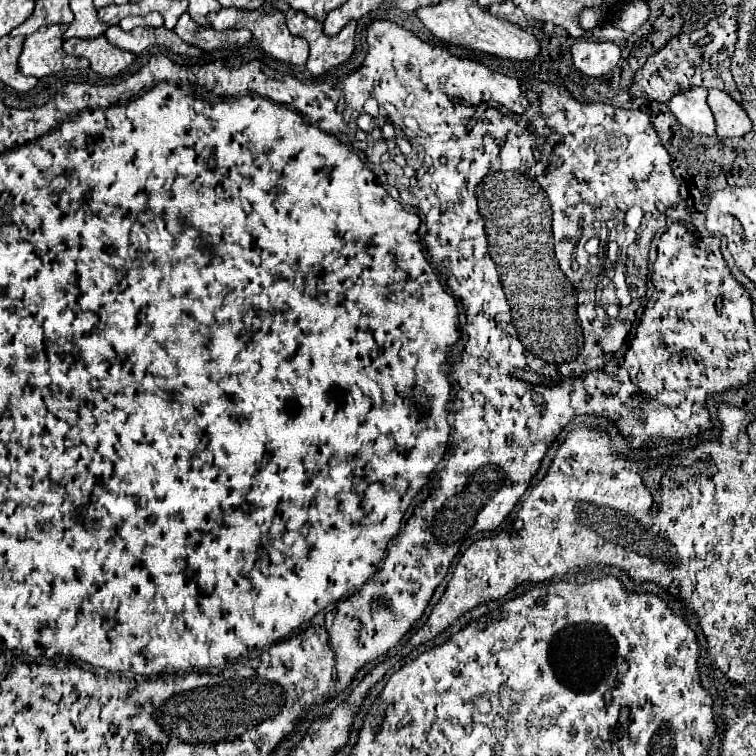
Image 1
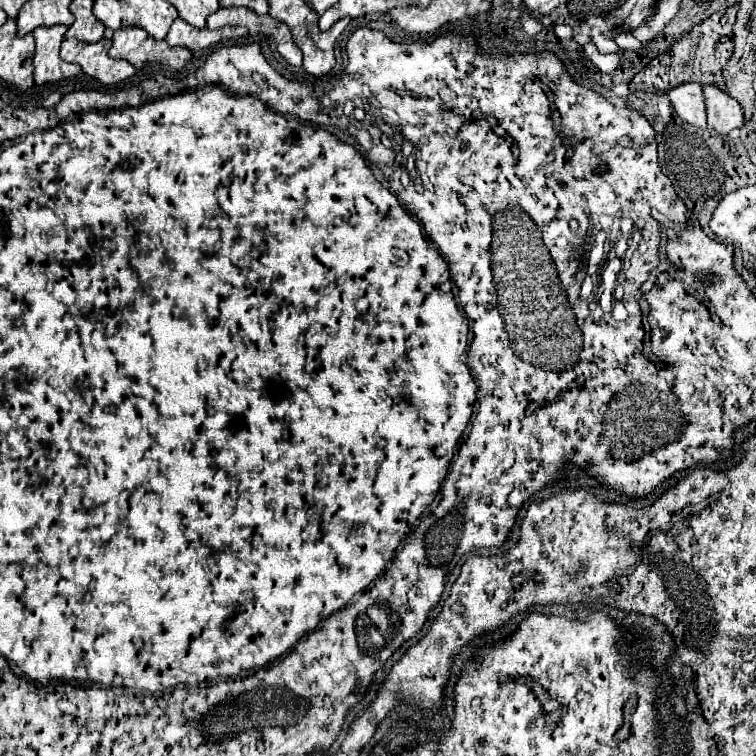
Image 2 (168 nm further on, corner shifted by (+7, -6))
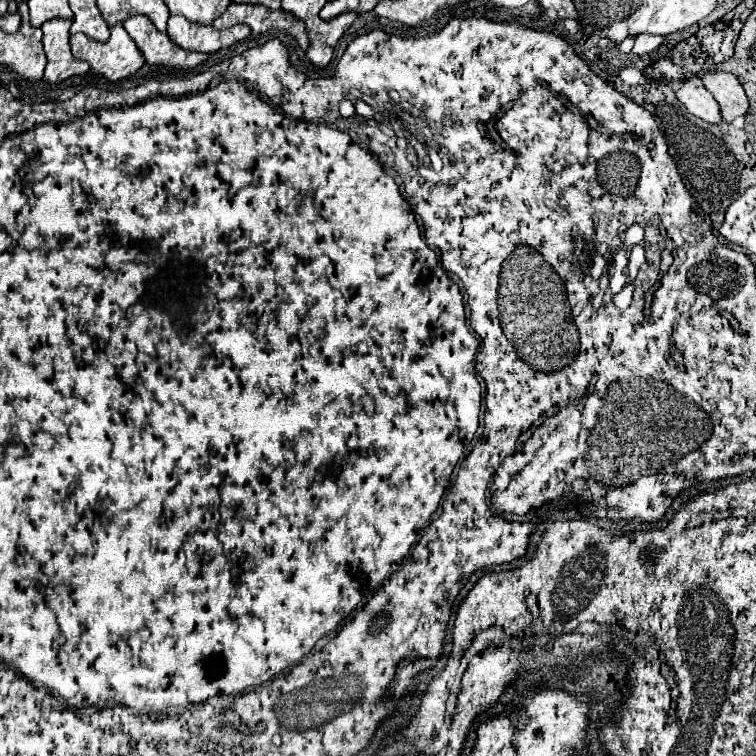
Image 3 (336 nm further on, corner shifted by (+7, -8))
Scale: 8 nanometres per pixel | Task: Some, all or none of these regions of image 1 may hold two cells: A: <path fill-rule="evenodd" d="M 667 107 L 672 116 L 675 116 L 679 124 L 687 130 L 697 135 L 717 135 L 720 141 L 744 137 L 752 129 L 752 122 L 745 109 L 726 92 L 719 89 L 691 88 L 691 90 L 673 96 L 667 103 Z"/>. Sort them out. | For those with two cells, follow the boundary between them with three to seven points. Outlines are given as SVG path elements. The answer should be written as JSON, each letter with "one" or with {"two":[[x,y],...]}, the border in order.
{"A":{"two":[[708,90],[706,103],[713,116],[716,134]]}}

